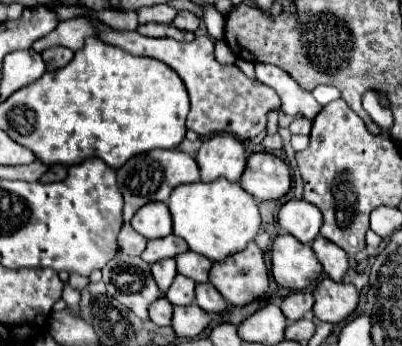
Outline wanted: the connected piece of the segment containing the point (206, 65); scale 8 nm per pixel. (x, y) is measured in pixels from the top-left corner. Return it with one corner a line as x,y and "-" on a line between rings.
89,19
95,27
99,27
99,39
105,43
117,45
131,55
153,57
167,63
187,87
191,99
191,111
187,117
187,129
195,131
201,137
209,137
215,133
229,133
239,139
253,139
267,127
267,113
281,107
279,95
255,81
249,79
235,65
221,65
215,59
215,41
211,37
195,37
191,43
179,43
175,39
153,39
139,35
137,31
115,31
95,19

